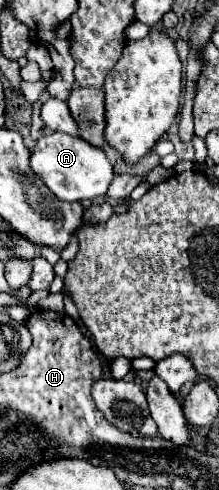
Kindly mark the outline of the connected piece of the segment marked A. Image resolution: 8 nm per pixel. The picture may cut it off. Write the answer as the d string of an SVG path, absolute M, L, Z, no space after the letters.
M50 133L36 141L30 157L32 171L46 183L46 187L60 201L82 201L94 199L98 195L106 195L108 185L114 177L112 165L106 153L80 137L70 137L66 133Z

